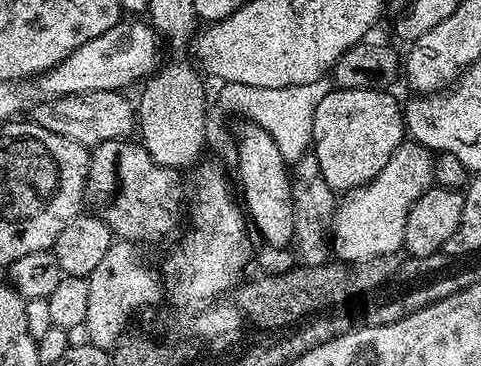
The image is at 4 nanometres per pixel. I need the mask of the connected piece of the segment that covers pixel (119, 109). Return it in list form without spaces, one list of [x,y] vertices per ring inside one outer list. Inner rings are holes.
[[[87,91],[72,93],[66,97],[50,97],[41,99],[32,106],[32,124],[43,127],[47,131],[55,131],[55,135],[63,135],[75,143],[92,147],[104,141],[119,141],[130,136],[135,129],[135,105],[125,98],[121,91]]]

